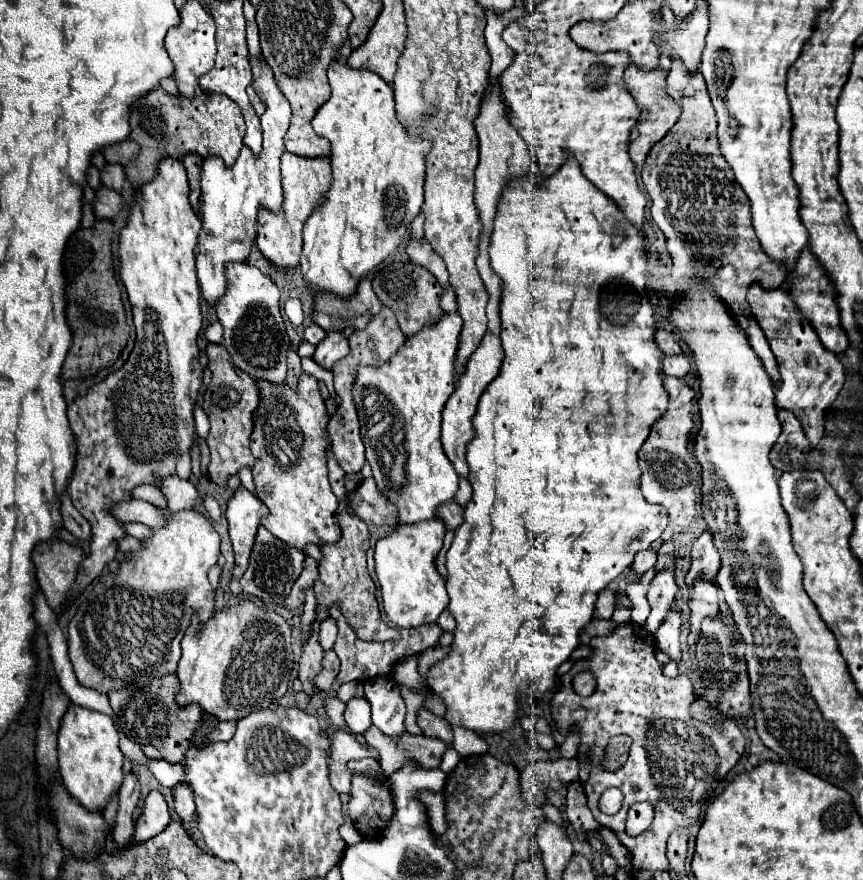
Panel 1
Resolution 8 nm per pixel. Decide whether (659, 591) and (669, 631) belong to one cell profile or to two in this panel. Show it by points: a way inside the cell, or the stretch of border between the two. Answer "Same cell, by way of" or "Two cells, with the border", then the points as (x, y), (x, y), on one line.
Two cells, with the border (654, 634), (657, 633), (659, 627), (661, 627), (662, 625), (662, 622), (665, 621), (667, 615), (669, 615), (670, 608), (675, 603)

